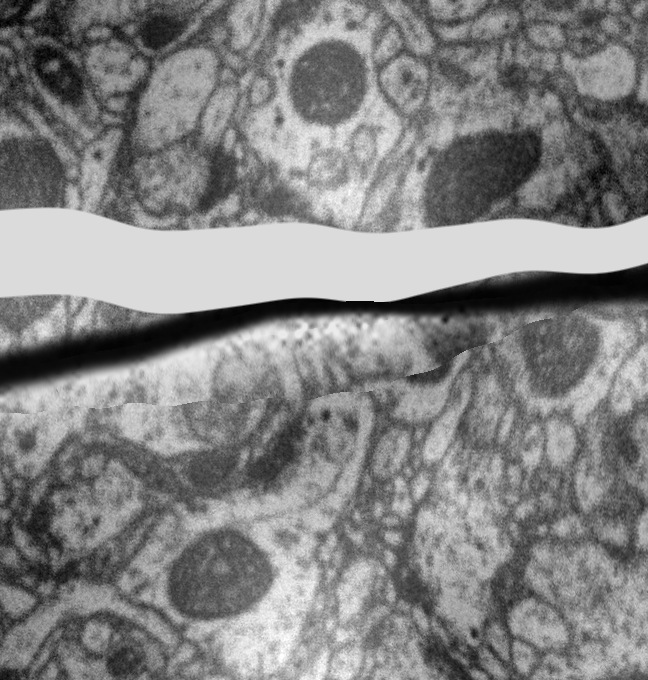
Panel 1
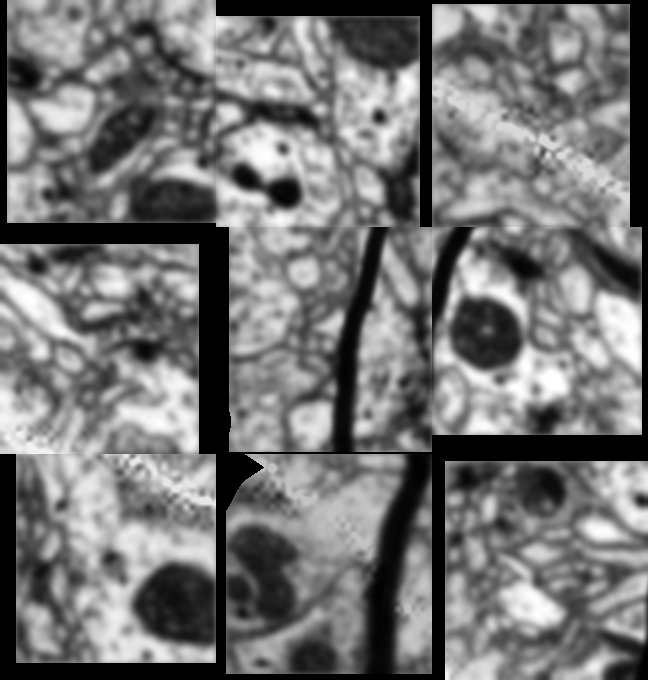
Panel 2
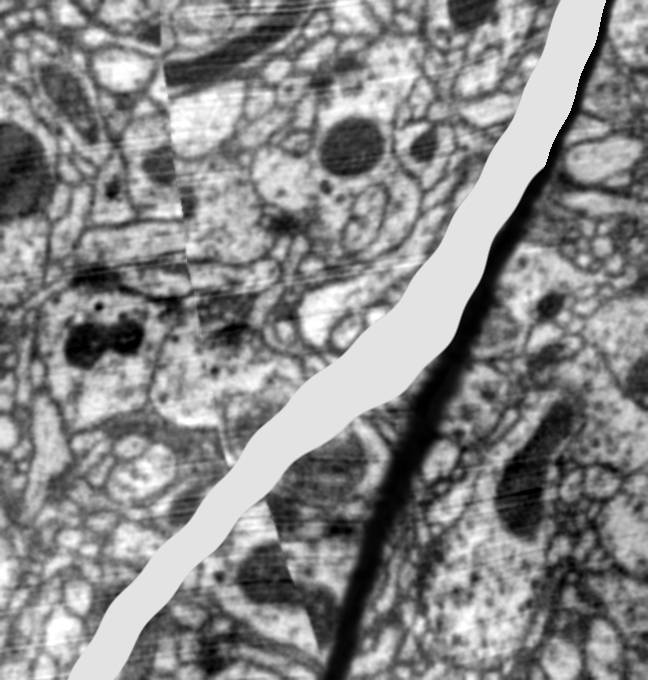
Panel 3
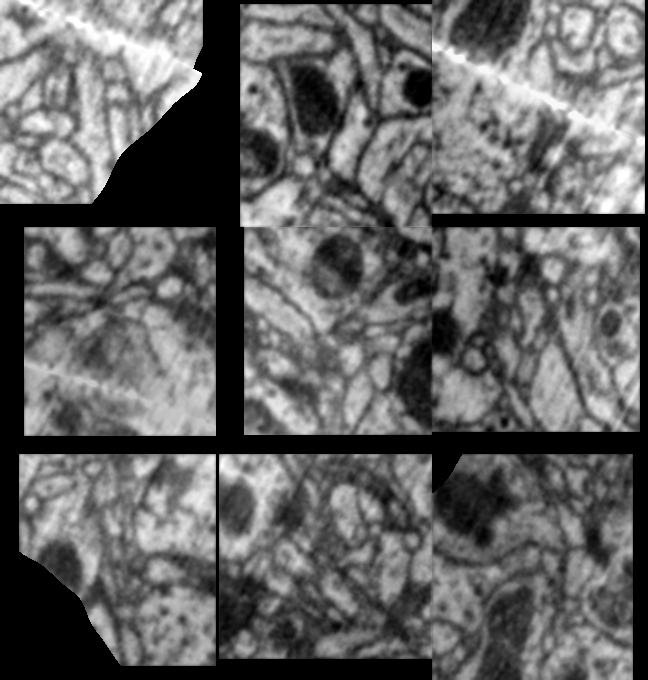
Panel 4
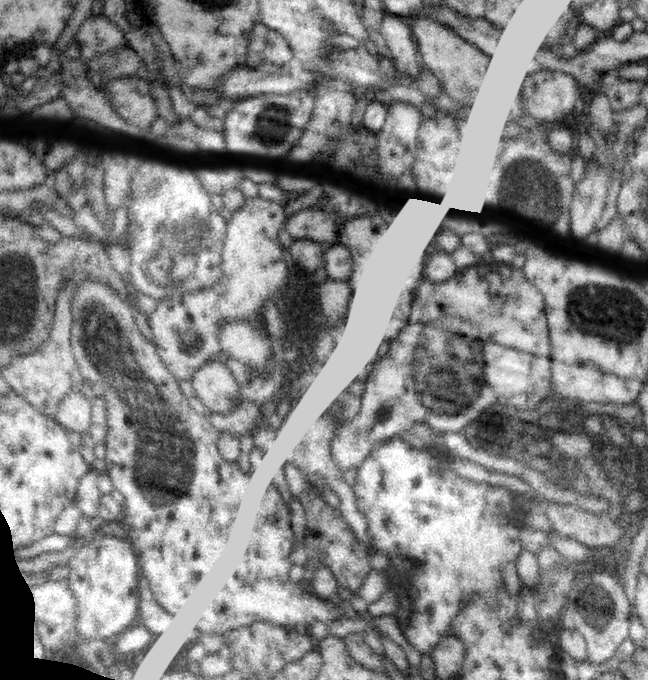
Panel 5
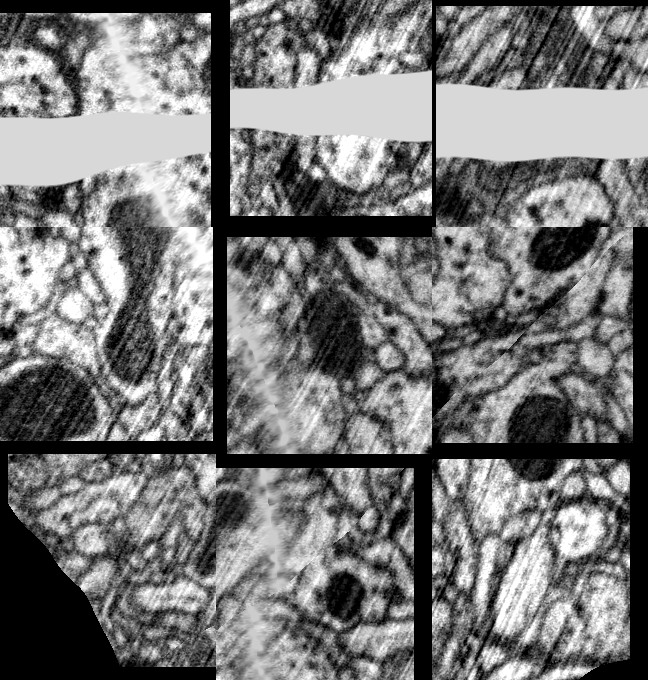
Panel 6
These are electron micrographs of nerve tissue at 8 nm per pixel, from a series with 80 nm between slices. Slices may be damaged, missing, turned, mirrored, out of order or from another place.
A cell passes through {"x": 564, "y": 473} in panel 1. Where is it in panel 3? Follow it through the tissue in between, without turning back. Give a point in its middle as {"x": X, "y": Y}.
{"x": 600, "y": 482}

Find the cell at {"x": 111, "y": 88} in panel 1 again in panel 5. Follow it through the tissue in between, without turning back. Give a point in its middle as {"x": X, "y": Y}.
{"x": 548, "y": 97}

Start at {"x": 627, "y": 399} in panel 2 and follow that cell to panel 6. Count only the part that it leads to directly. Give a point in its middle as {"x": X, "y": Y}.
{"x": 524, "y": 430}

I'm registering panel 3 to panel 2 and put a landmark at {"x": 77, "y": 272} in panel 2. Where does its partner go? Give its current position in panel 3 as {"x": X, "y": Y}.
{"x": 296, "y": 266}

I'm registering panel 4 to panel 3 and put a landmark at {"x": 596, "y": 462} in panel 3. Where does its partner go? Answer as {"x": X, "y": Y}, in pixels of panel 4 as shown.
{"x": 453, "y": 630}

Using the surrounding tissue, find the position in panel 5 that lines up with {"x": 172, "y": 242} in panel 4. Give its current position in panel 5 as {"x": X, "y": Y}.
{"x": 373, "y": 212}

